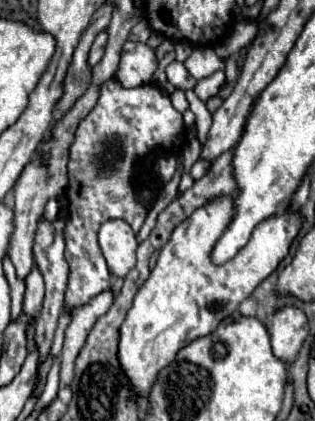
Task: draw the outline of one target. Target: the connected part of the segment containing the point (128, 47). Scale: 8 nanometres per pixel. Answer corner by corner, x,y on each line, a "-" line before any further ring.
126,41
122,49
120,67
114,75
116,81
120,81
124,87
138,87
152,81
152,75
158,67
156,49
148,47
146,43
134,43

